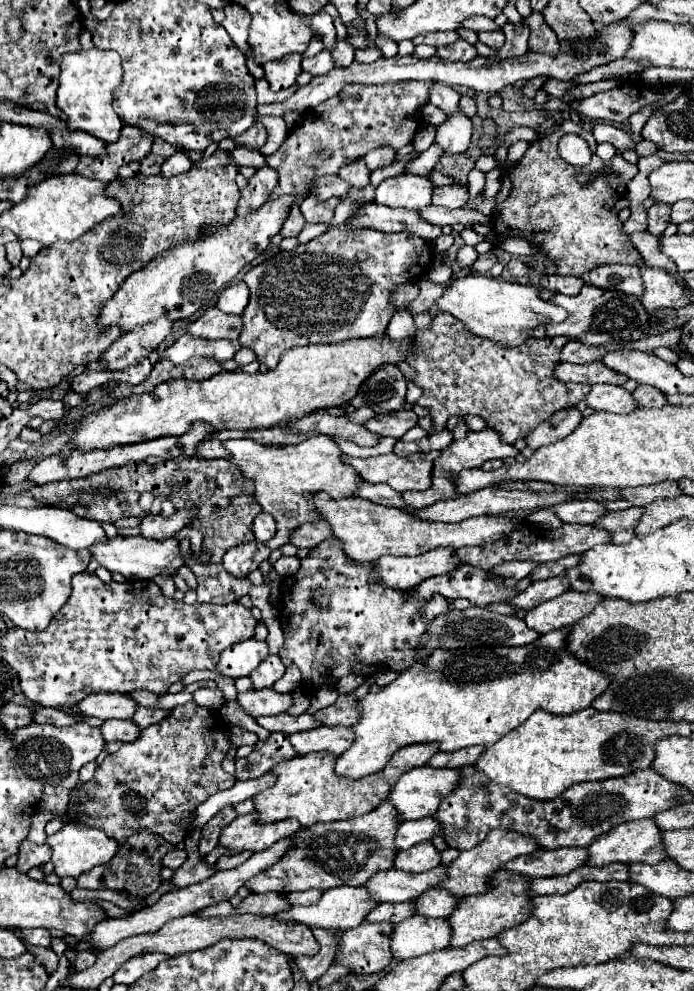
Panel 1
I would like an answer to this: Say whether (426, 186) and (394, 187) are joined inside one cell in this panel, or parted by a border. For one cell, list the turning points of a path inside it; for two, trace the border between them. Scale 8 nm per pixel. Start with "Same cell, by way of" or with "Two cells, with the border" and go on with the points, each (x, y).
Same cell, by way of (412, 190)

